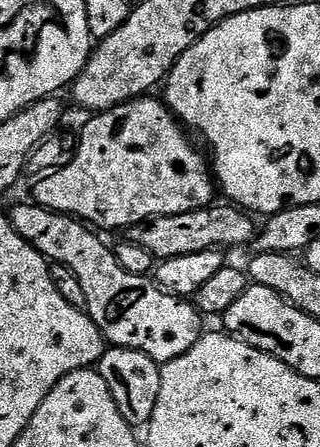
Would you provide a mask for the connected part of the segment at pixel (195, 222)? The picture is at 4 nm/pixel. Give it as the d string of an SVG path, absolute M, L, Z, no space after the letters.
M211 204L199 210L180 212L172 216L148 218L144 224L129 227L129 241L140 244L140 248L148 248L148 252L152 252L158 260L192 256L192 252L222 250L226 246L249 247L256 237L256 226L254 230L253 222L255 219L233 204L218 205Z

